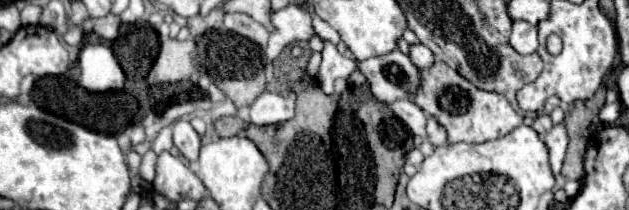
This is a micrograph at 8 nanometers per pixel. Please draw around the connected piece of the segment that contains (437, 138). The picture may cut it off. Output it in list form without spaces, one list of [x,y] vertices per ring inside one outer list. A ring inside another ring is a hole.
[[[427,116],[427,136],[433,146],[443,146],[447,142],[445,128],[433,116]]]

